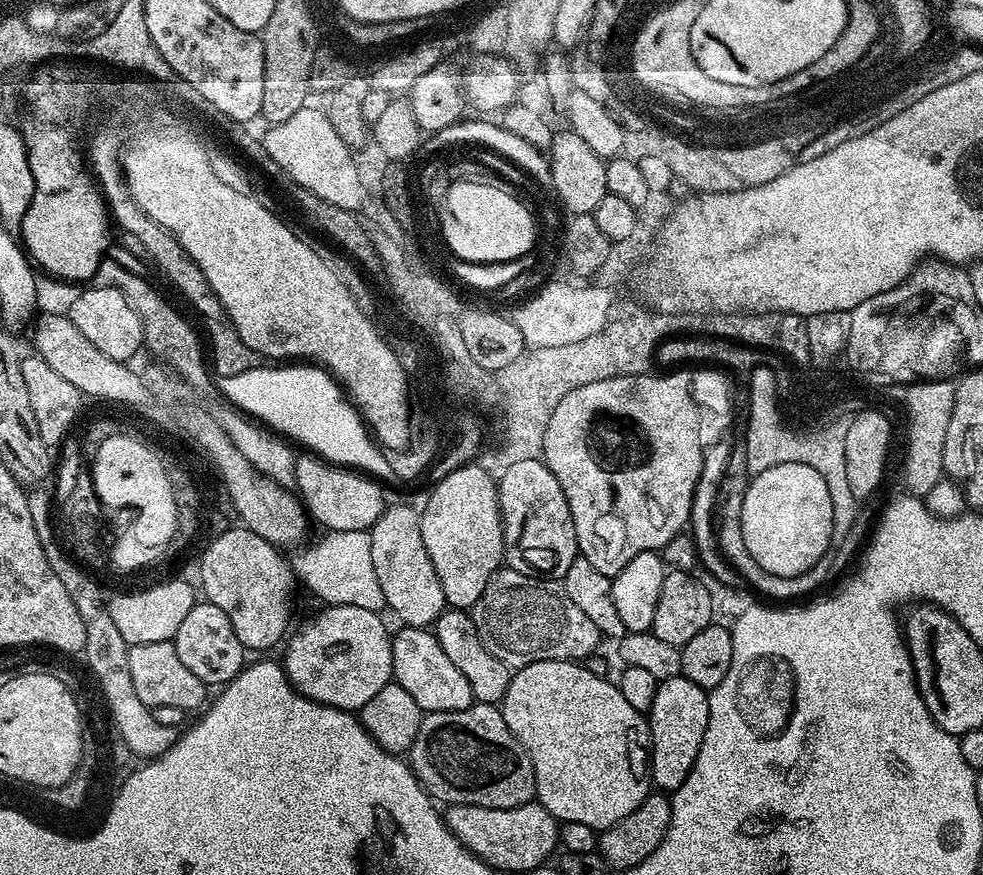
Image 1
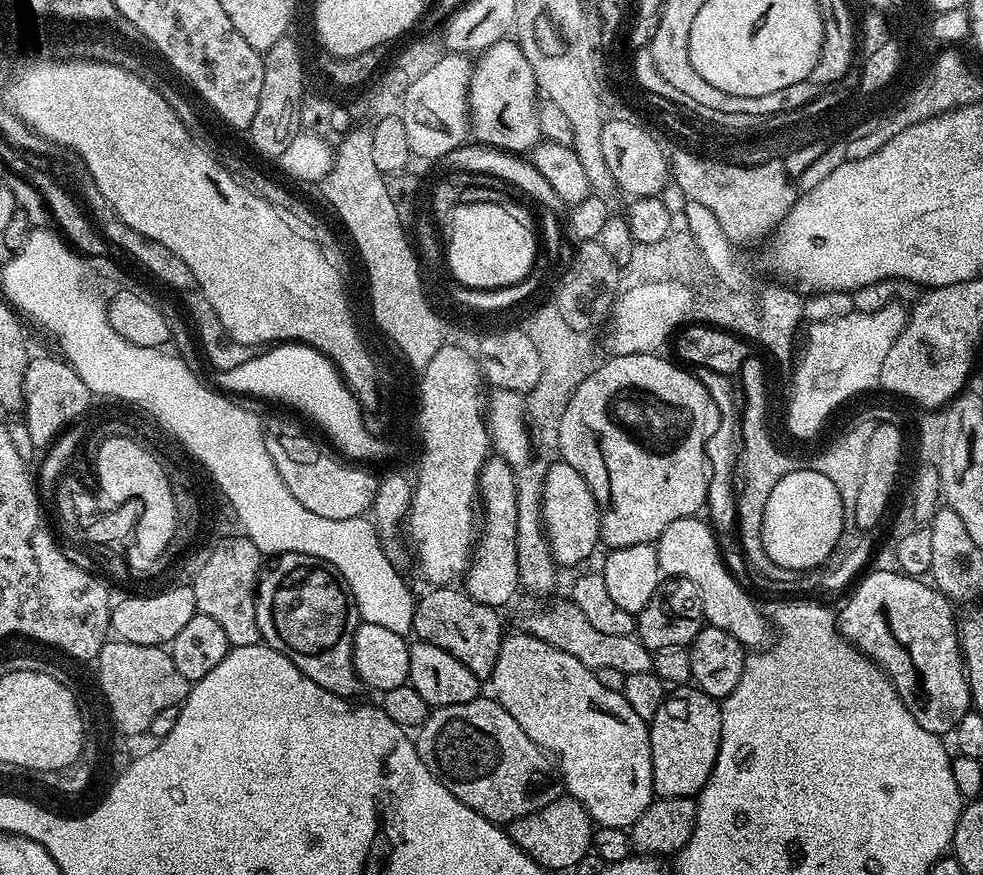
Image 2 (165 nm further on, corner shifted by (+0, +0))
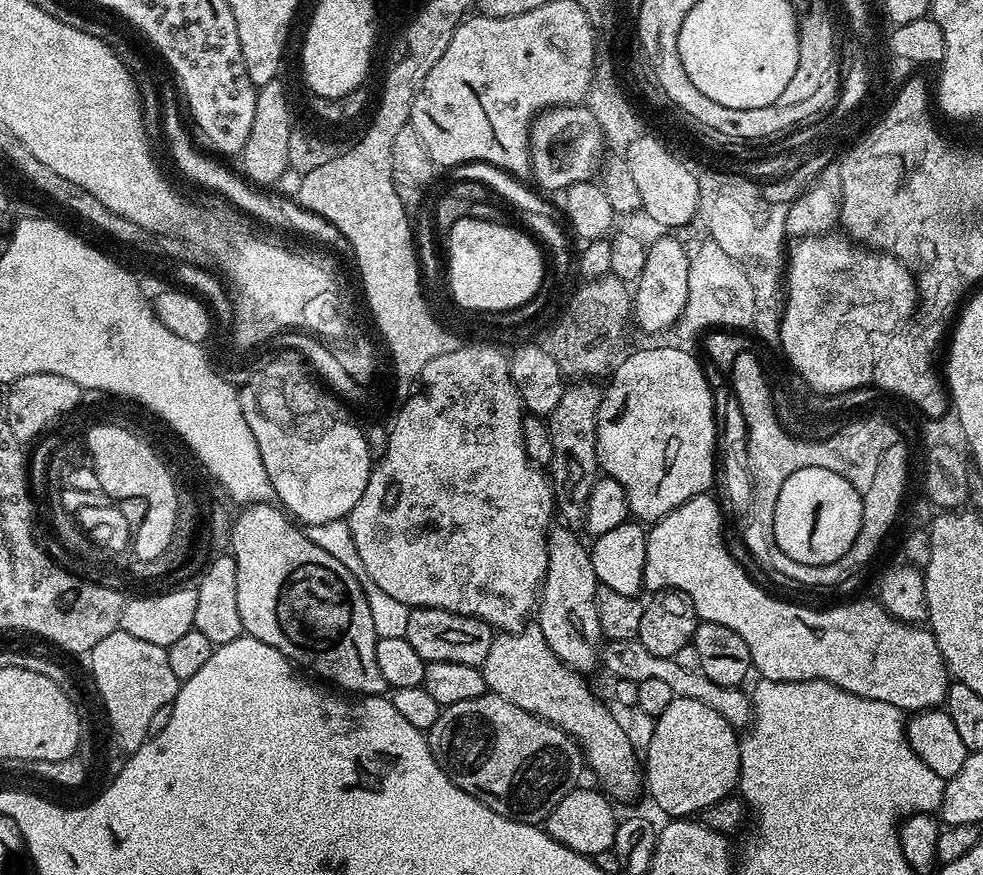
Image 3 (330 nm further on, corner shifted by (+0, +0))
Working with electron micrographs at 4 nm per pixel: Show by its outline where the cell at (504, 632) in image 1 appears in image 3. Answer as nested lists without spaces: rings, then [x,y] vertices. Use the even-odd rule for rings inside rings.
[[[640,639],[634,640],[610,640],[602,648],[602,664],[608,667],[615,679],[630,678],[630,682],[641,684],[646,678],[658,678],[661,682],[670,685],[673,697],[694,698],[702,702],[702,706],[710,706],[710,710],[718,710],[737,730],[744,730],[752,723],[752,698],[743,687],[727,688],[718,686],[718,682],[710,682],[702,671],[686,670],[678,666],[678,662],[671,656],[659,656],[650,654],[646,646],[642,646]]]

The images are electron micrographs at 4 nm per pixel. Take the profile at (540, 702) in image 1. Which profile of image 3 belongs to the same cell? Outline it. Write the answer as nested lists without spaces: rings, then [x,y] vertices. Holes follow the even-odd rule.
[[[529,623],[519,632],[493,635],[490,654],[486,654],[482,671],[487,691],[567,732],[579,744],[587,767],[600,779],[599,787],[609,797],[617,801],[628,800],[639,788],[641,791],[642,772],[631,738],[624,733],[615,714],[588,689],[584,681],[587,679],[563,664],[558,654],[550,650],[539,623]]]

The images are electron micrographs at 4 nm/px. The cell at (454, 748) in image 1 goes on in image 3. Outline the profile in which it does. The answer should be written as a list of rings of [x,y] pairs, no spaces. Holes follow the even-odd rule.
[[[489,691],[478,698],[470,698],[470,702],[447,705],[426,735],[438,766],[462,791],[519,824],[543,825],[550,810],[554,810],[570,790],[577,788],[581,783],[580,775],[586,772],[584,753],[567,732]]]

